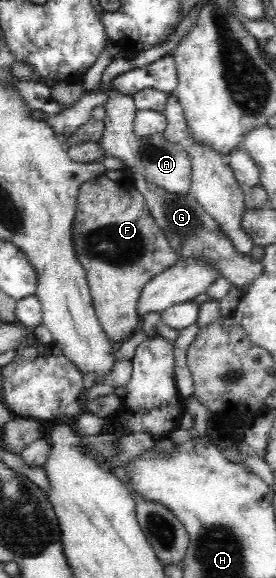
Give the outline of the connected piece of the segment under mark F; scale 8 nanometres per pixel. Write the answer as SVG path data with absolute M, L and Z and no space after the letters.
M104 173L100 179L92 178L80 185L72 219L71 241L77 261L83 265L87 275L96 318L107 338L116 346L130 338L140 326L136 316L137 302L145 285L157 274L176 265L179 258L162 229L154 222L143 195L134 183L128 191L128 207L106 205L112 195L120 197L120 185L114 183L116 191L110 183L114 180Z

